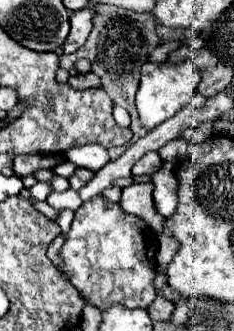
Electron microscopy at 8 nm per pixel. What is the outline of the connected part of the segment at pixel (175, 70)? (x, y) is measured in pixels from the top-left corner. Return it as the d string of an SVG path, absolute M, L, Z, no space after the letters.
M185 60L177 66L171 64L143 64L141 68L141 86L137 92L137 112L141 118L143 128L153 130L157 124L161 124L163 120L175 116L181 108L185 108L193 96L193 92L197 90L201 76L197 72L197 66L191 60Z

